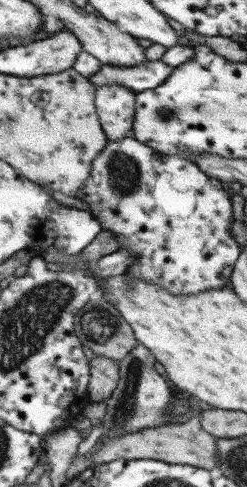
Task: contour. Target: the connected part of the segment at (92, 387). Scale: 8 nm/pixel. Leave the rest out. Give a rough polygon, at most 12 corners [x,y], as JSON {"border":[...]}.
{"border":[[95,355],[87,390],[92,403],[118,386],[118,361]]}

